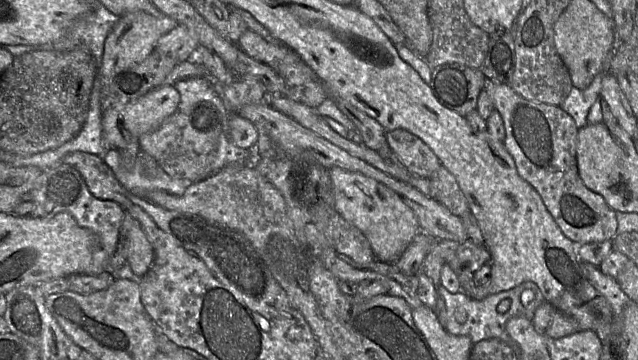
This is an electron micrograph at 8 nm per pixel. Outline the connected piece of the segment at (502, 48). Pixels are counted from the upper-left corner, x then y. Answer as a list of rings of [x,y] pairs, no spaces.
[[[518,18],[514,19],[510,31],[489,35],[488,49],[480,68],[487,79],[508,83],[515,67],[514,36]]]

